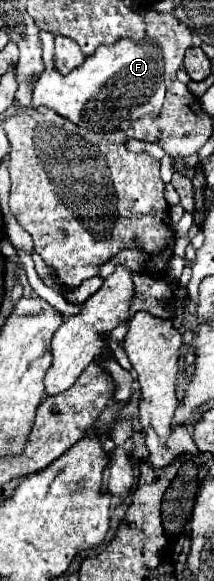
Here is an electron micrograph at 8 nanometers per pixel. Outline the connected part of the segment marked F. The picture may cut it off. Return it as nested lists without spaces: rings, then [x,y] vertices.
[[[41,30],[39,37],[43,46],[45,71],[41,73],[33,89],[33,107],[49,107],[75,125],[89,127],[97,133],[127,131],[133,121],[145,115],[157,115],[165,99],[163,81],[163,53],[157,41],[135,41],[123,37],[113,45],[101,45],[93,55],[85,59],[79,71],[61,75],[55,69],[55,36]]]

